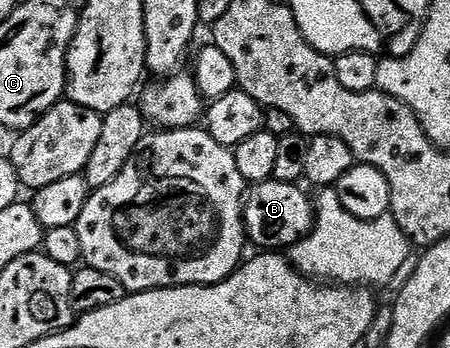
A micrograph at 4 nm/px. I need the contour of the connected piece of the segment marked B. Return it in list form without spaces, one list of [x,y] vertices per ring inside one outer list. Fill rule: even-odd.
[[[268,179],[265,183],[254,183],[247,188],[244,201],[244,233],[249,244],[256,249],[267,249],[276,253],[289,249],[302,241],[316,225],[314,199],[303,191],[303,186]]]

